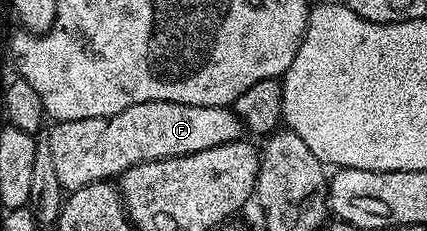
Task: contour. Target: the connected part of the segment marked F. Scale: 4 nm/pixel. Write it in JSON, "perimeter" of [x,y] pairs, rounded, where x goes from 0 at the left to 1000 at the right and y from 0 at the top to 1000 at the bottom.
{"perimeter":[[[335,437],[260,506],[126,528],[115,584],[138,801],[166,831],[194,818],[194,801],[272,779],[290,740],[328,706],[475,662],[475,645],[557,615],[564,576],[567,524],[536,463]]]}

